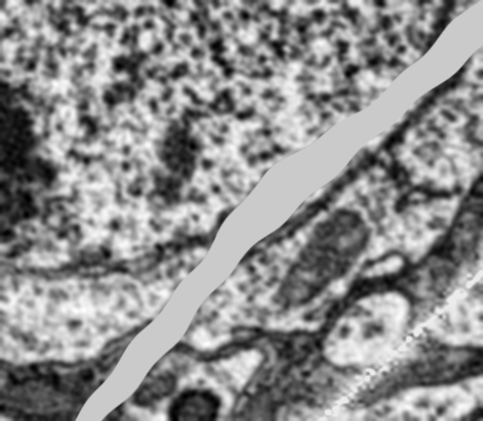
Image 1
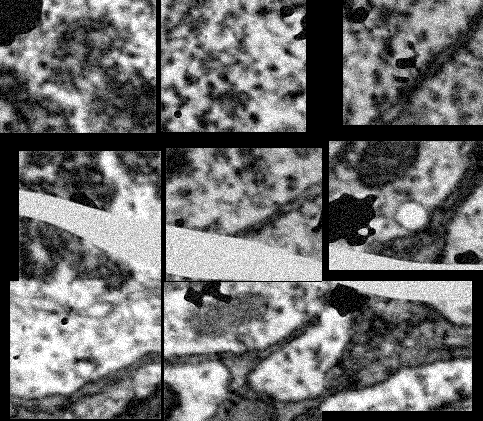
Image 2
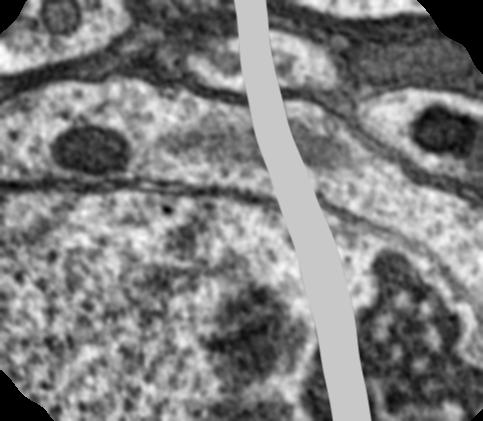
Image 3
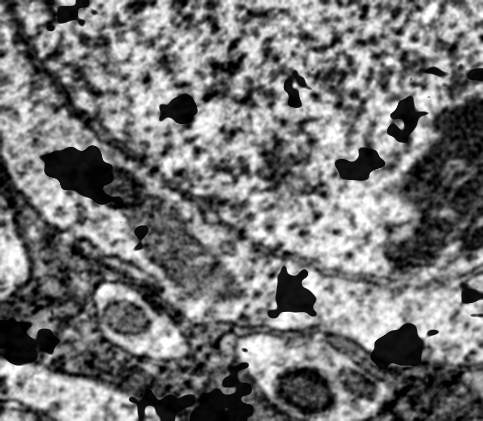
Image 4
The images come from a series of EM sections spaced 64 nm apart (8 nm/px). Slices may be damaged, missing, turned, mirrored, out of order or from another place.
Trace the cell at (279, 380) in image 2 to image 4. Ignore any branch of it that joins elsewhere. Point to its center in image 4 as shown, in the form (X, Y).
(146, 332)

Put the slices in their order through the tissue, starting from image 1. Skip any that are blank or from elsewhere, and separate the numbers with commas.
1, 4, 3, 2

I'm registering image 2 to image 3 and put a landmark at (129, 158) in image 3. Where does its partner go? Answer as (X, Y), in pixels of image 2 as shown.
(350, 181)

